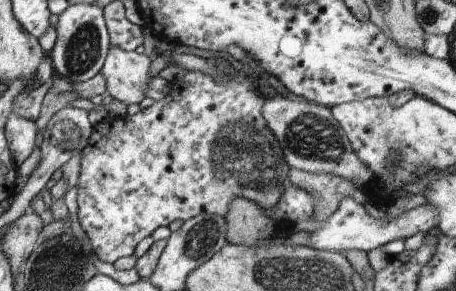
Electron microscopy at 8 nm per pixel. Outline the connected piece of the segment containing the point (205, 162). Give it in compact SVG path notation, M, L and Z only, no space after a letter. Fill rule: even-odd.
M212 58L209 60L224 74L229 75L229 84L223 86L213 80L210 75L203 74L200 71L187 71L183 78L174 80L171 84L169 93L161 100L155 101L155 103L149 108L139 110L133 116L128 114L119 117L114 117L113 120L105 122L106 112L102 112L102 120L96 125L92 125L91 138L88 139L87 146L81 152L81 166L80 177L77 180L77 216L80 220L80 224L83 230L87 233L87 236L91 240L92 250L101 260L114 264L116 260L121 257L131 256L135 250L135 246L151 236L151 233L159 226L169 226L173 220L189 220L194 216L201 213L207 213L210 215L219 215L225 218L228 211L228 204L231 199L235 197L246 198L255 201L262 210L272 209L280 199L283 186L287 183L291 183L288 180L288 172L291 169L285 162L281 147L277 140L275 140L274 134L269 130L268 125L265 124L262 108L263 103L266 101L265 97L260 95L258 91L258 82L255 77L243 76L235 62L228 63L224 59Z

